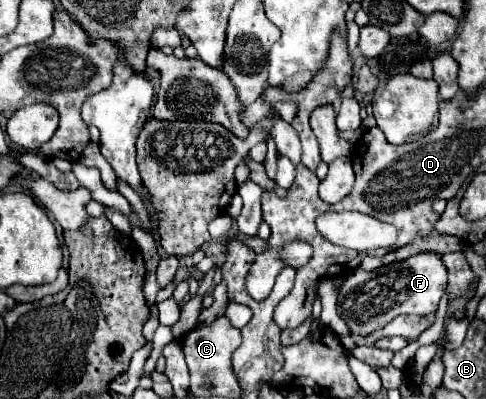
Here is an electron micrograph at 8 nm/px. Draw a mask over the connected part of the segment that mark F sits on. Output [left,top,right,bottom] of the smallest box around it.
[337,252,447,338]

